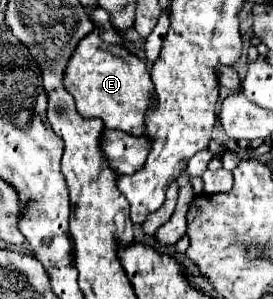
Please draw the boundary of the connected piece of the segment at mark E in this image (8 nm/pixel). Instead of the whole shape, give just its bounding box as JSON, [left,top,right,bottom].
[63,28,153,136]

